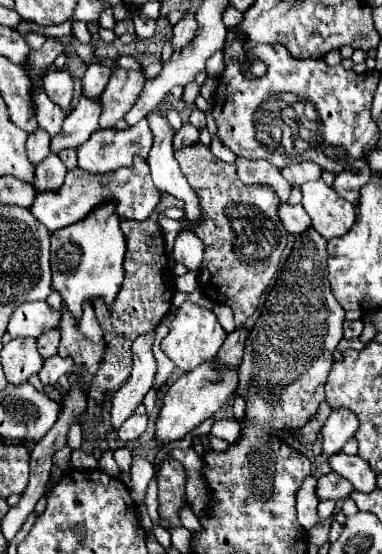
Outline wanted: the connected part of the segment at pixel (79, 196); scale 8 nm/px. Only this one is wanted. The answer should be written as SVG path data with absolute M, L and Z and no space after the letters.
M136 156L132 168L120 168L120 170L108 172L108 174L90 174L80 168L68 170L64 184L60 188L56 188L56 192L38 192L30 210L38 222L42 222L50 232L54 232L58 228L70 226L70 224L86 218L88 212L92 212L96 206L108 204L108 202L116 204L116 214L122 220L142 222L154 212L160 198L162 198L162 192L154 186L146 160Z

